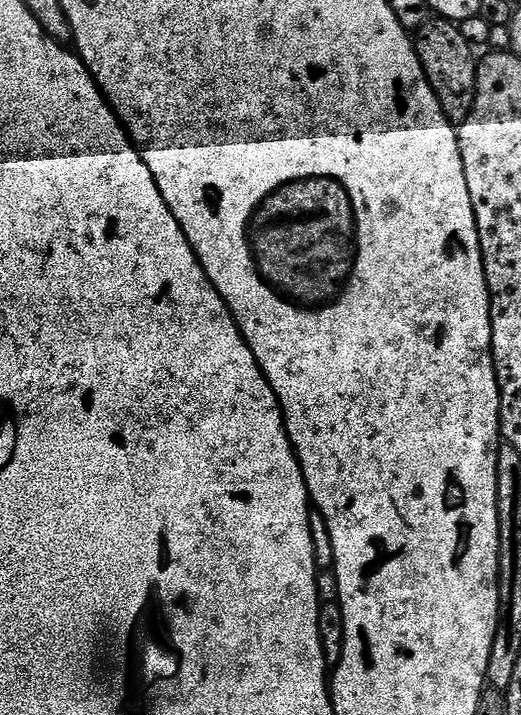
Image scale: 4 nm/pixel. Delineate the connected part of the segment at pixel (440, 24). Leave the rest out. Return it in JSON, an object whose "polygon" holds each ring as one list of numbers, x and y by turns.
{"polygon":[[436,18,419,29,418,39,415,41,420,65,424,68,434,94,440,99,446,118,454,126,468,121,476,101,478,56,472,53,472,44,464,37,464,32,460,28,463,27,459,23]]}

